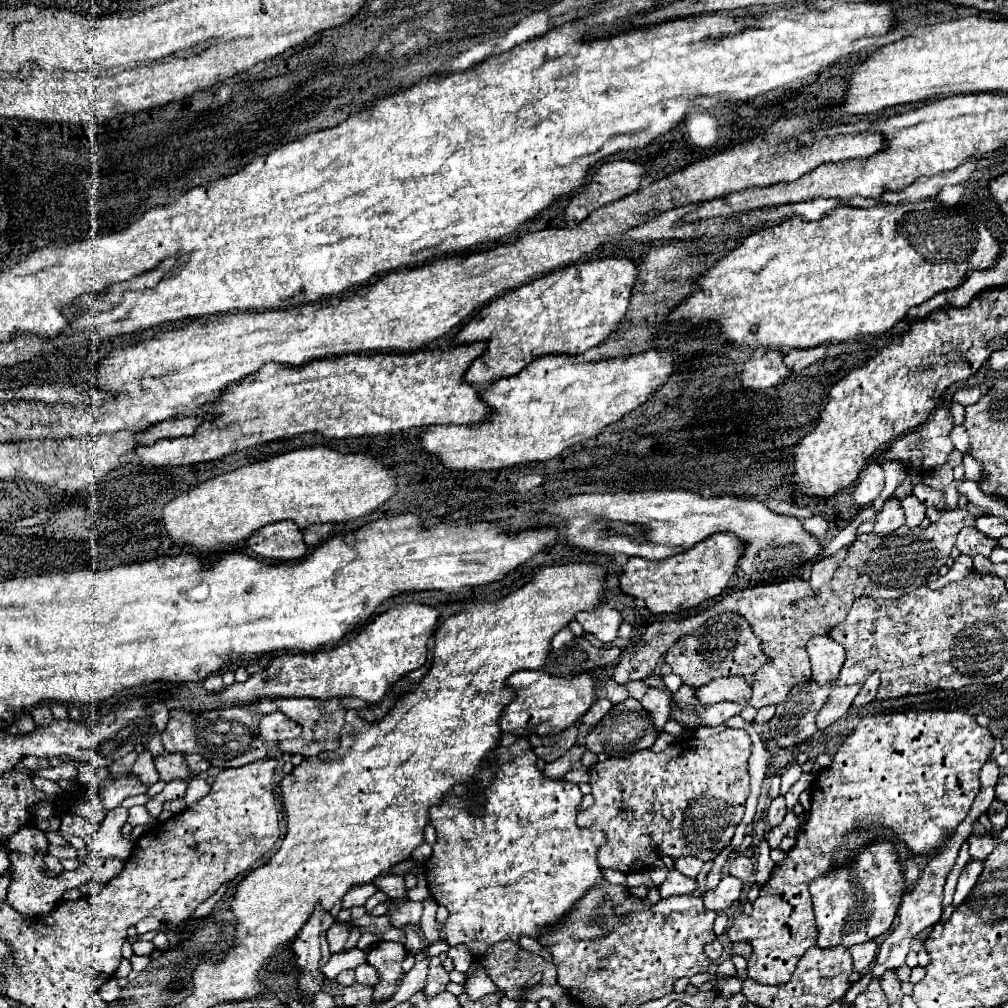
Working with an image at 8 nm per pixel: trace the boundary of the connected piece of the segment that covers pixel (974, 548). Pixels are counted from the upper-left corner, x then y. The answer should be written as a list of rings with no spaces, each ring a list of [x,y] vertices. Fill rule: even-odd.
[[[964,528],[956,538],[956,548],[966,556],[990,556],[990,552],[996,548],[996,540],[980,534],[980,530],[976,528]]]

